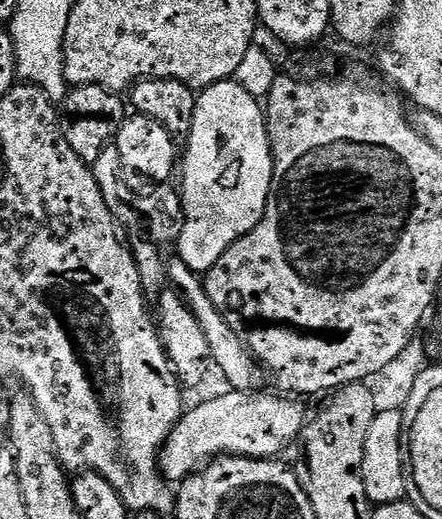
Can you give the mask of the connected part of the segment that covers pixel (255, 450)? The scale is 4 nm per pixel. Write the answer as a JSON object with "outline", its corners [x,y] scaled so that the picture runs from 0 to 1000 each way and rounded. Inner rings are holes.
{"outline":[[[509,753],[495,765],[475,765],[468,773],[457,773],[450,776],[441,788],[423,786],[414,794],[412,805],[405,807],[403,819],[385,832],[385,844],[376,848],[371,859],[371,904],[378,913],[394,911],[396,929],[410,931],[421,925],[423,919],[450,909],[459,900],[475,894],[486,881],[509,881],[514,877],[523,881],[600,881],[604,884],[627,882],[638,877],[638,871],[663,854],[665,848],[681,844],[688,834],[688,821],[697,811],[697,796],[690,796],[679,782],[672,780],[672,771],[649,769],[645,763],[627,761],[629,765],[618,765],[615,759],[602,757],[604,753]]]}

